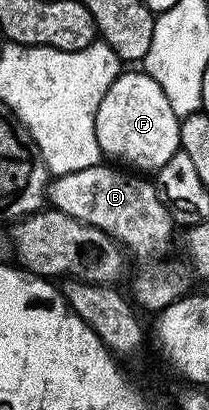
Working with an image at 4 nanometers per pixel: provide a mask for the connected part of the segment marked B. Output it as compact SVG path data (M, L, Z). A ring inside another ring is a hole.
M105 164L54 176L47 190L48 204L91 227L99 227L99 231L115 239L122 249L132 256L134 253L139 260L159 260L173 237L175 222L169 206L161 199L158 186L148 176L133 171L124 173L116 164Z

